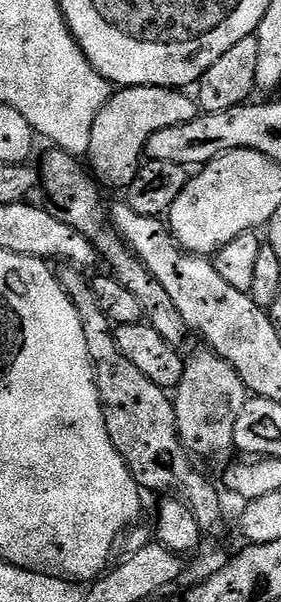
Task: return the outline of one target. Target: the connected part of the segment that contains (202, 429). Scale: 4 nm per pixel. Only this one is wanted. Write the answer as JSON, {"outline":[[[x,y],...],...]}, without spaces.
{"outline":[[[200,350],[185,359],[185,372],[178,381],[175,394],[172,396],[175,421],[177,422],[177,433],[186,451],[197,457],[202,455],[205,459],[217,459],[220,455],[234,450],[235,421],[239,421],[239,413],[243,413],[247,392],[244,381],[239,377],[239,373],[235,373],[235,369],[230,363],[220,359],[214,351]]]}

